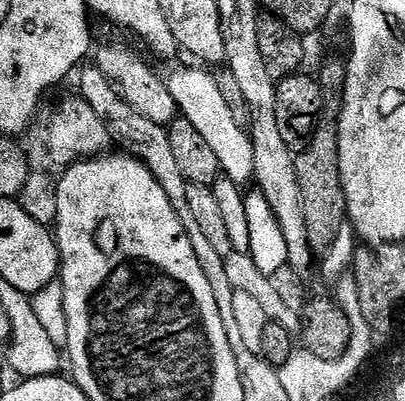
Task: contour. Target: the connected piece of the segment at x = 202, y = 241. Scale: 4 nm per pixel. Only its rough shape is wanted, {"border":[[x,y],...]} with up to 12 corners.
{"border":[[95,64],[77,71],[81,99],[156,176],[210,279],[223,294],[217,246],[186,207],[188,183],[167,128],[134,111]]}

